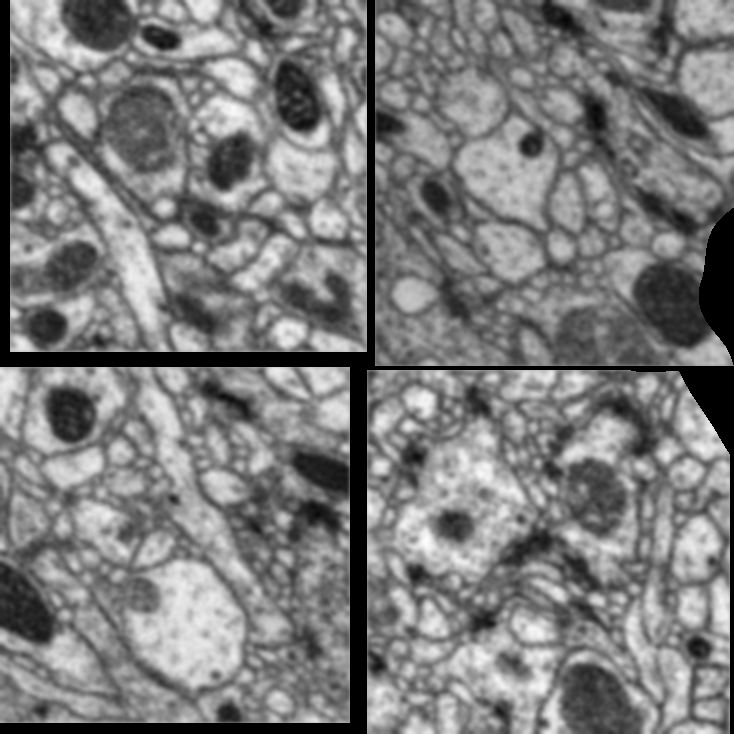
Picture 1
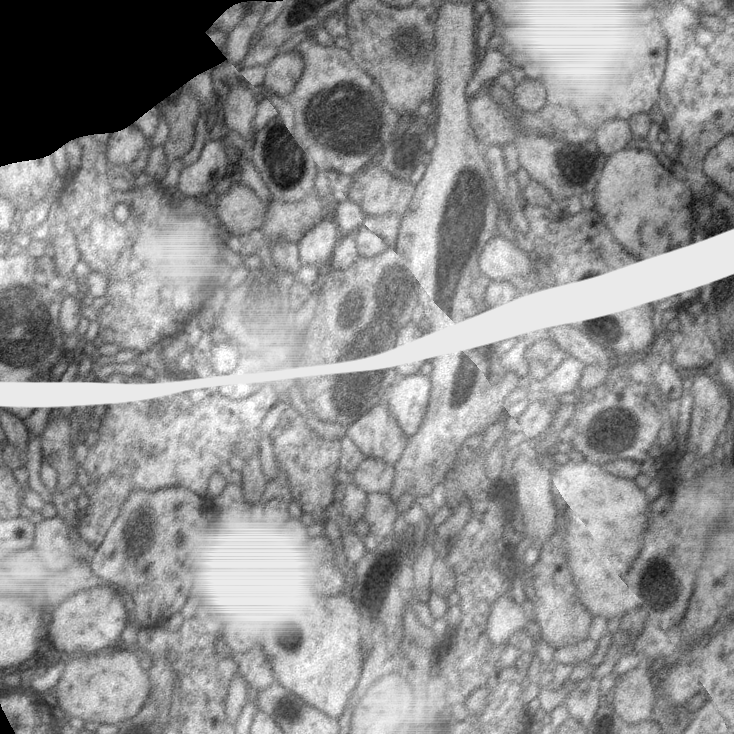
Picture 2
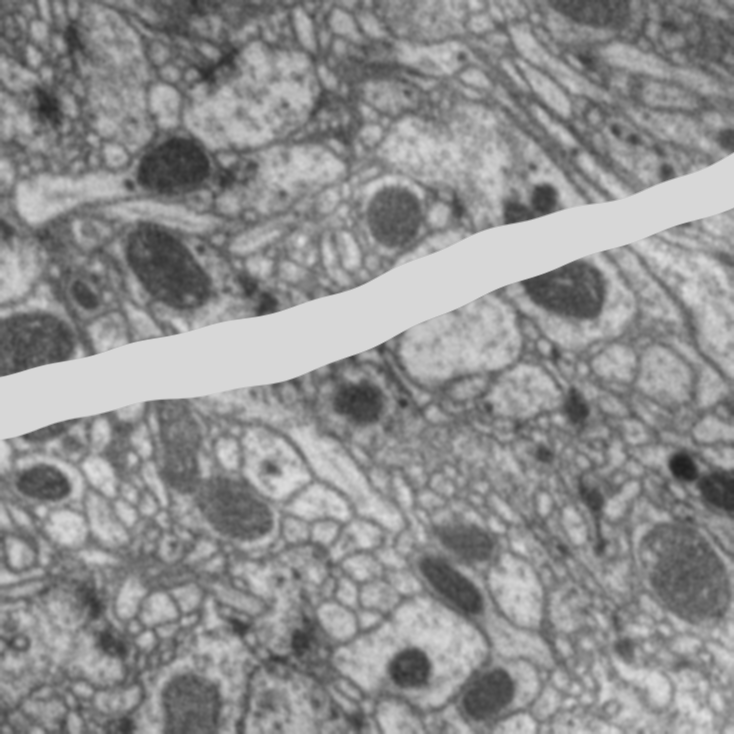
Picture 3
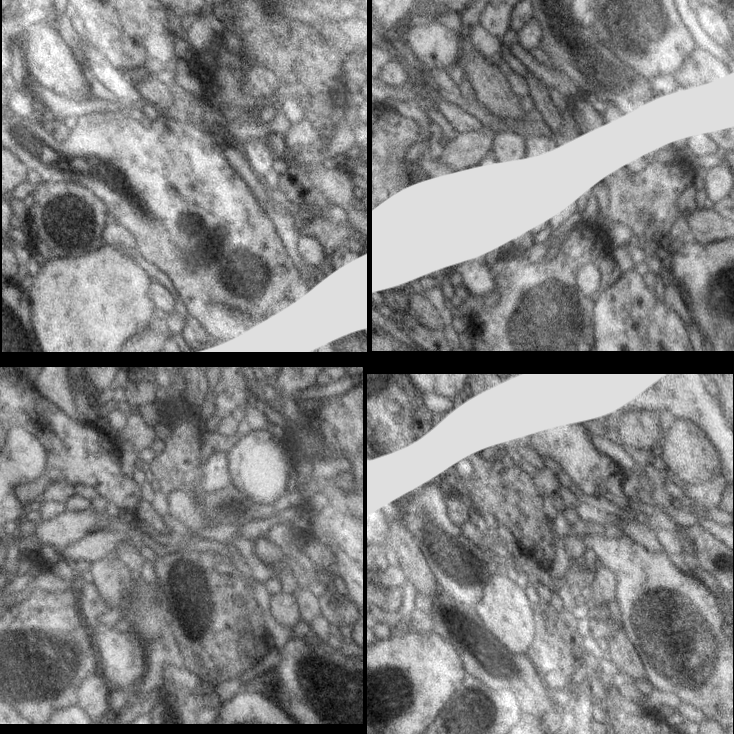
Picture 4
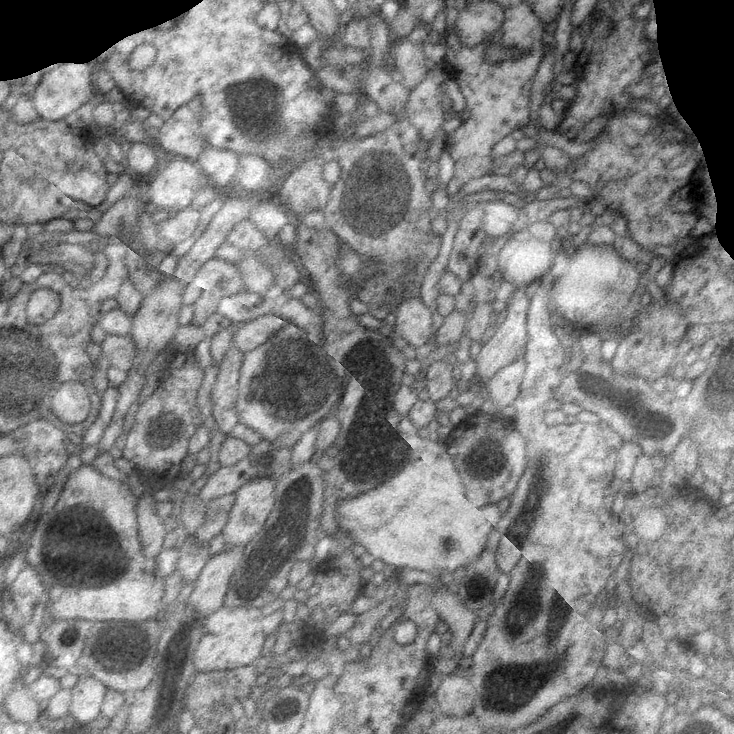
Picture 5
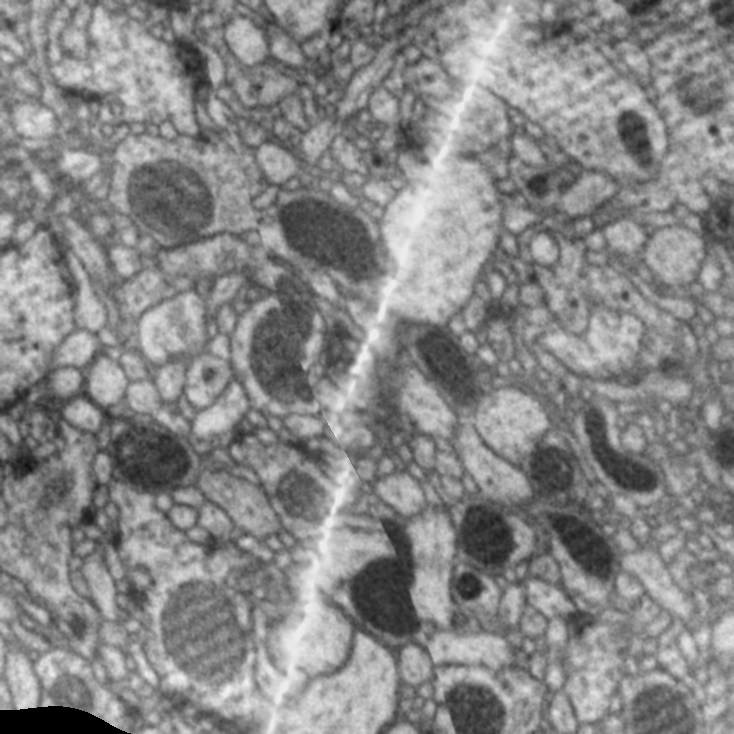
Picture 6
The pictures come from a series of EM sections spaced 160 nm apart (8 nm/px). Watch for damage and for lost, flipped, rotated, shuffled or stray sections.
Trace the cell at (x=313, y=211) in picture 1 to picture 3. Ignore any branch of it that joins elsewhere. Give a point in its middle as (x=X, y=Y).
(x=100, y=475)

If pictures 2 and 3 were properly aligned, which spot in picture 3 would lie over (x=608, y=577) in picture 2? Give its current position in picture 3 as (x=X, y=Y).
(x=511, y=338)

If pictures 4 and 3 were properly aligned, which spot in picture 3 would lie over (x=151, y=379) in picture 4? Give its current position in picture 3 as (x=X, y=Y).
(x=72, y=29)

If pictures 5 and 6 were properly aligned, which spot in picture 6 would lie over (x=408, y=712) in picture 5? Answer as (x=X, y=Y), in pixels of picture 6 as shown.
(x=644, y=287)

